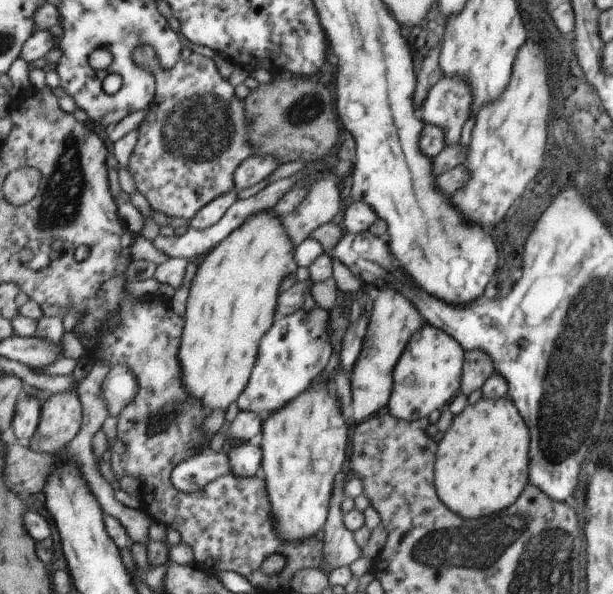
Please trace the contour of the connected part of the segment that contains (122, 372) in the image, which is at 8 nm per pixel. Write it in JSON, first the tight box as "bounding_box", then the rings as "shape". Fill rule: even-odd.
{"bounding_box":[101,364,139,417],"shape":[[[117,364],[105,376],[101,394],[107,402],[109,416],[117,417],[127,404],[130,404],[139,390],[133,372],[125,364]]]}

